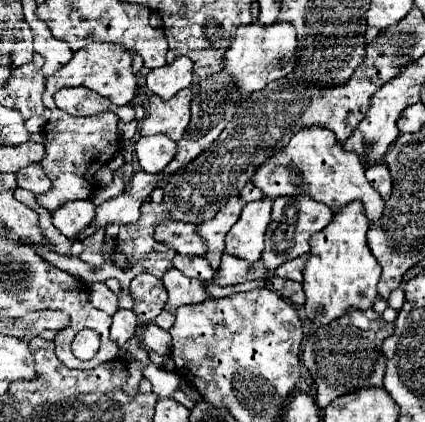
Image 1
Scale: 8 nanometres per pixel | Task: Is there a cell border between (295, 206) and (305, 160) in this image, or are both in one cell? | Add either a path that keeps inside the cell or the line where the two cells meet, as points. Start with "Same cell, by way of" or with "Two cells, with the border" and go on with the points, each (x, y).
Two cells, with the border (273, 200), (276, 200), (278, 197), (285, 196), (293, 197), (301, 194), (309, 195), (312, 199), (314, 199), (314, 201), (325, 203), (335, 214)

